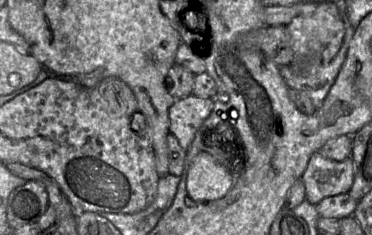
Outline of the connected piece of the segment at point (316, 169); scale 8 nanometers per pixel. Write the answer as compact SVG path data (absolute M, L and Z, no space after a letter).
M315 152L301 180L305 185L305 199L317 205L326 197L349 192L354 181L353 160L335 161Z

